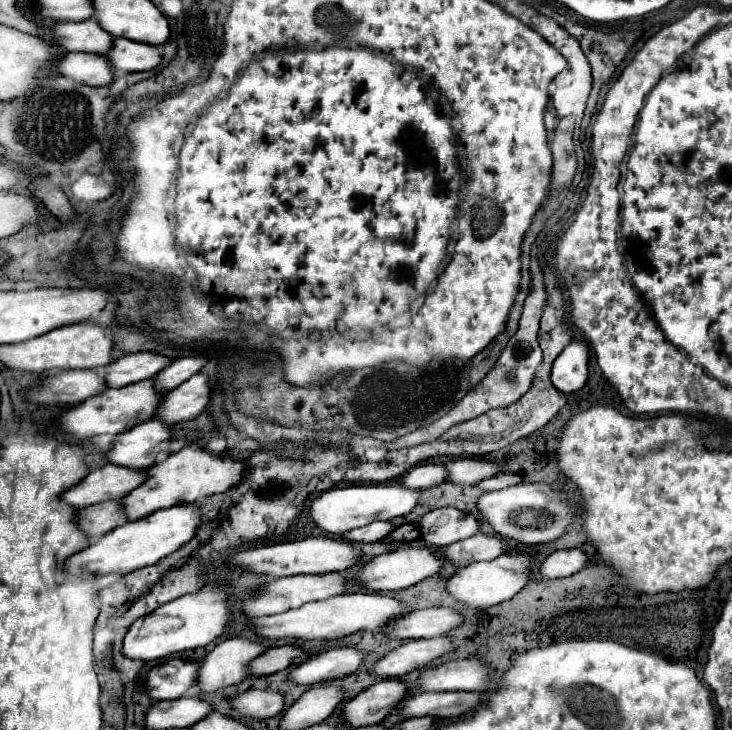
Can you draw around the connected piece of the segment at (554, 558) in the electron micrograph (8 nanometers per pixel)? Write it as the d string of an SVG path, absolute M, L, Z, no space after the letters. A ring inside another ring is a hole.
M564 549L550 553L542 565L540 575L546 579L558 579L558 577L570 577L578 573L586 565L586 553L580 549Z

